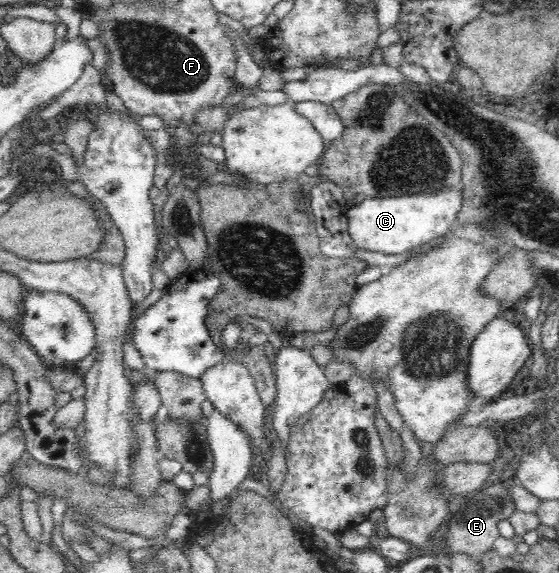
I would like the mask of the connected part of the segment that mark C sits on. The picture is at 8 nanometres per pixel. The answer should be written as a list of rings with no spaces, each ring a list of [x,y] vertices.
[[[462,188],[443,189],[443,193],[417,193],[401,197],[365,198],[358,205],[345,208],[348,232],[357,245],[365,251],[385,255],[407,253],[438,237],[445,237],[453,225],[463,203]]]

